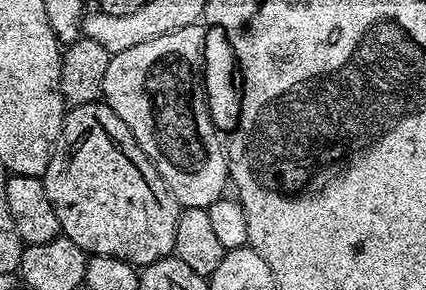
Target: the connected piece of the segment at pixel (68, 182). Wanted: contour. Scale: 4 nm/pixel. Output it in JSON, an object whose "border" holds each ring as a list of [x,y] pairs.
{"border":[[[96,100],[86,105],[74,105],[66,112],[43,180],[47,199],[51,199],[51,207],[55,207],[62,234],[86,255],[111,255],[144,267],[173,253],[175,227],[182,208],[143,147],[139,147],[135,135],[131,135],[127,123],[123,123],[109,105]]]}

